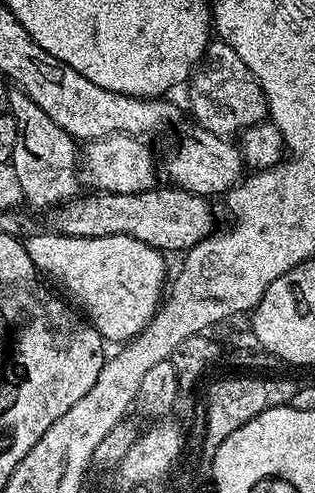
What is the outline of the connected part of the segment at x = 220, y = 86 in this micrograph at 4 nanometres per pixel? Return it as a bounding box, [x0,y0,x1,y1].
[188,40,267,139]

